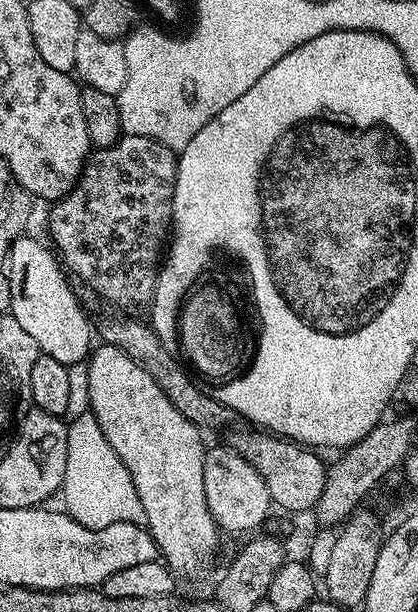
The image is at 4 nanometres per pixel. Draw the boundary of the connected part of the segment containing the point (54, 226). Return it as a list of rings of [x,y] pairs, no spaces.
[[[122,133],[115,144],[90,153],[71,192],[52,203],[50,209],[49,234],[60,261],[66,267],[97,266],[97,282],[106,300],[130,318],[144,319],[153,305],[159,255],[171,234],[177,159],[175,151],[159,144],[159,140]]]

